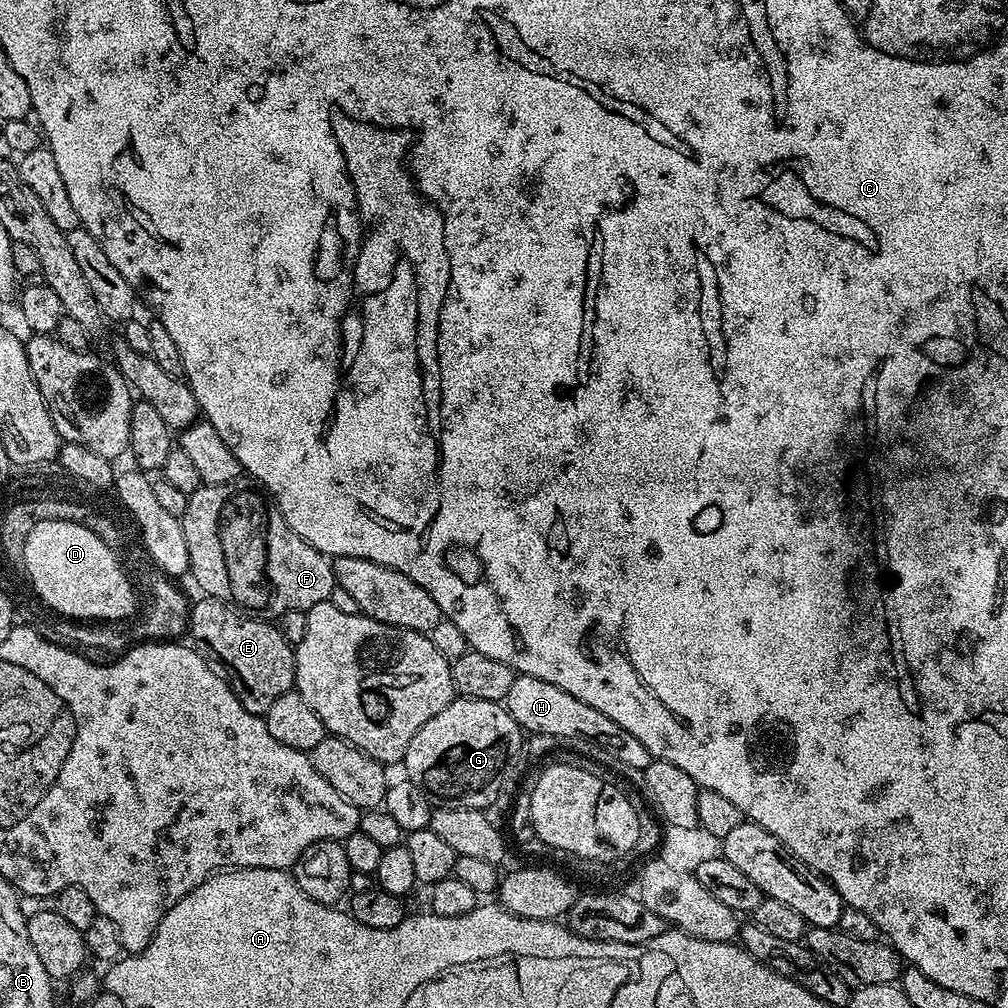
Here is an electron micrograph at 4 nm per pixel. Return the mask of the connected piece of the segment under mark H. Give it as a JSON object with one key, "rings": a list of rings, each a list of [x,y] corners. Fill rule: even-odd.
{"rings":[[[518,674],[514,678],[514,686],[510,686],[510,694],[506,694],[502,703],[514,718],[514,722],[518,722],[518,726],[525,733],[550,734],[557,742],[593,740],[594,743],[601,744],[606,751],[613,752],[626,767],[636,770],[650,766],[650,762],[654,759],[650,750],[646,750],[646,746],[642,746],[642,742],[638,742],[634,734],[622,730],[618,722],[606,718],[606,714],[601,714],[599,710],[594,710],[594,706],[586,706],[586,702],[574,698],[574,694],[558,690],[554,682],[542,682],[542,678]]]}

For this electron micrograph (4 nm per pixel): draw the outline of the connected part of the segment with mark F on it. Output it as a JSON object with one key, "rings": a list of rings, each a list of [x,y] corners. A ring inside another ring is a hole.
{"rings":[[[267,499],[262,502],[264,510],[264,530],[262,530],[262,562],[264,552],[266,558],[266,572],[260,572],[260,594],[264,596],[260,604],[238,601],[237,609],[247,610],[252,614],[259,614],[264,618],[278,618],[290,610],[307,610],[318,602],[329,599],[336,586],[336,579],[332,573],[332,560],[323,556],[314,546],[310,546],[286,522],[279,508],[273,506]]]}

